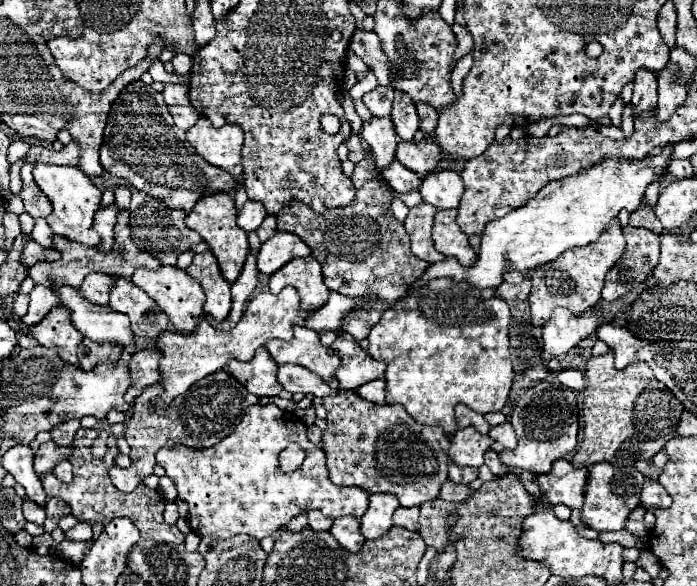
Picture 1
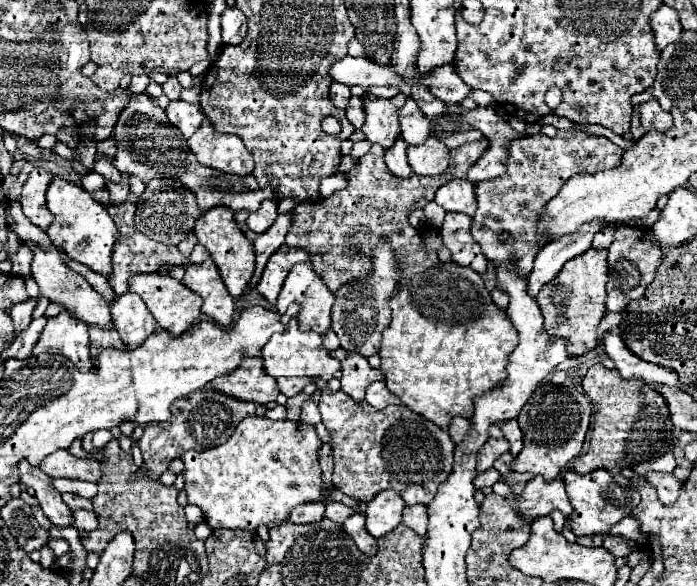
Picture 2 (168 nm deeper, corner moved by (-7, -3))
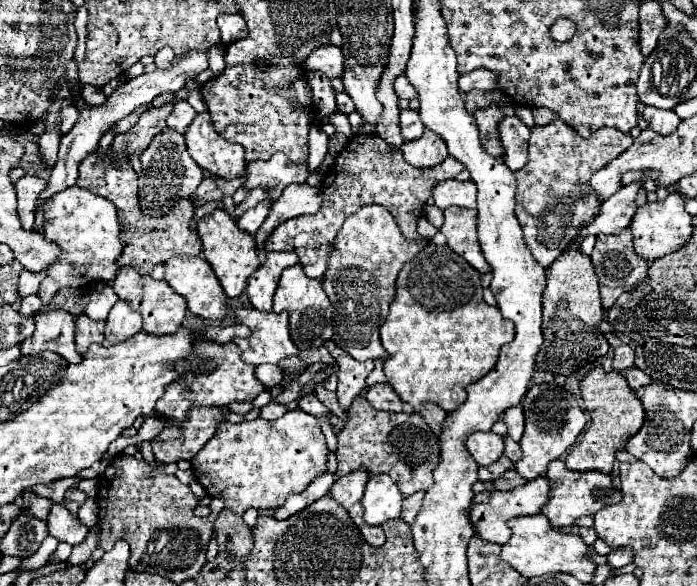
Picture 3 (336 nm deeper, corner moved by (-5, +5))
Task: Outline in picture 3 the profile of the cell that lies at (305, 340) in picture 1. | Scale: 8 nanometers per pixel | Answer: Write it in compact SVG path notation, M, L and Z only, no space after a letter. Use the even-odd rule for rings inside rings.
M253 308L233 310L235 322L251 328L253 336L233 340L241 348L241 360L259 366L259 364L277 364L279 360L299 354L297 346L289 338L289 316L287 312L259 312Z

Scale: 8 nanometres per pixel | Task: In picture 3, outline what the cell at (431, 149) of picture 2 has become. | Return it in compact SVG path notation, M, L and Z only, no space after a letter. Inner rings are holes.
M427 128L421 138L405 142L401 146L401 152L403 152L405 162L415 168L433 168L449 156L441 136L437 136L435 132L429 132Z

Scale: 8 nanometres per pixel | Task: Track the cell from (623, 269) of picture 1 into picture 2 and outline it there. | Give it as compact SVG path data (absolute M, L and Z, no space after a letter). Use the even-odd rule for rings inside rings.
M621 226L615 232L615 240L609 246L609 282L607 282L607 310L621 312L631 300L643 296L645 288L653 282L655 270L663 260L663 250L655 246L655 236L651 230Z

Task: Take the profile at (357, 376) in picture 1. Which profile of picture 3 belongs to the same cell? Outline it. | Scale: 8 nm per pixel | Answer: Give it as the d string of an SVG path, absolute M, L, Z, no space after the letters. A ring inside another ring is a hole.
M325 342L325 348L339 364L339 384L337 384L337 402L343 412L349 410L349 404L357 394L363 392L365 380L373 370L373 360L353 360L345 350L337 348L333 342Z

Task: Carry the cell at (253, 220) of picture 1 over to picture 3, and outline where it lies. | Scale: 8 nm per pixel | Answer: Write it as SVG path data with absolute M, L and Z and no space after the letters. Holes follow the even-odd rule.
M265 200L265 202L259 202L255 208L247 210L247 212L237 220L237 226L239 226L243 232L247 232L247 234L253 236L253 234L259 230L259 226L265 222L269 208L271 208L271 202L267 202L267 200Z

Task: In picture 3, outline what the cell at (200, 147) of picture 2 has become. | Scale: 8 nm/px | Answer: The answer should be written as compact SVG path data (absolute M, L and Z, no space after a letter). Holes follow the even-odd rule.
M207 112L195 116L193 124L185 132L185 142L191 158L209 174L225 180L245 174L245 150L239 144L223 140L215 132Z

